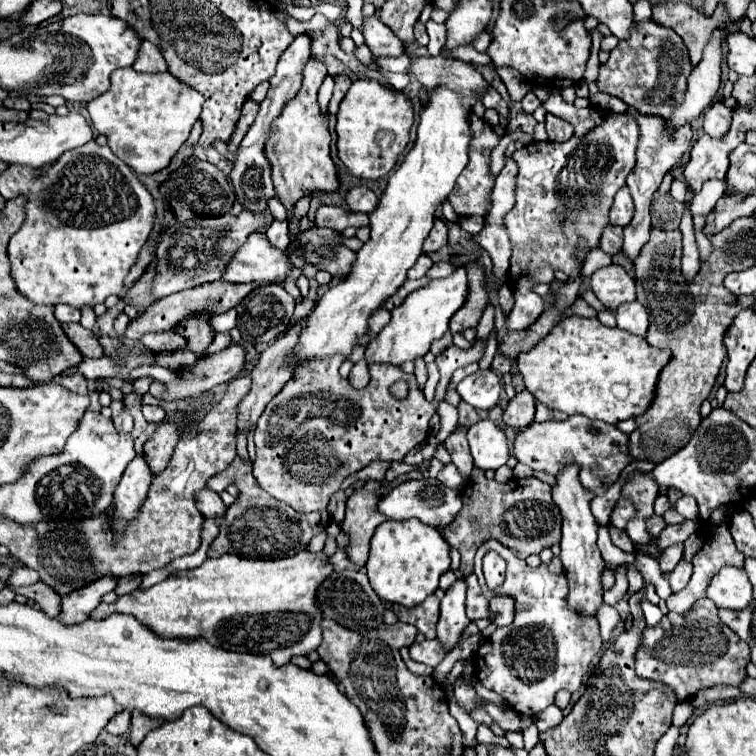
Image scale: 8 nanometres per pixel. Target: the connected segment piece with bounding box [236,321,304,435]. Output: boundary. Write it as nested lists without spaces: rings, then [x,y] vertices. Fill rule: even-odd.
[[[300,321],[300,323],[296,323],[294,327],[290,327],[288,329],[288,333],[282,337],[282,339],[278,339],[274,345],[270,345],[262,355],[260,355],[260,359],[258,359],[258,363],[254,365],[254,369],[252,369],[252,373],[250,373],[250,377],[252,377],[252,387],[250,387],[250,391],[244,395],[244,399],[238,403],[238,431],[236,433],[240,433],[240,431],[244,431],[246,435],[256,427],[256,421],[258,421],[258,417],[262,415],[262,411],[264,411],[264,407],[268,405],[268,401],[286,385],[286,381],[290,379],[290,371],[282,365],[284,363],[284,355],[286,355],[286,351],[290,349],[290,347],[294,347],[296,345],[296,337],[298,337],[298,331],[302,329],[302,325],[304,325],[304,321]]]

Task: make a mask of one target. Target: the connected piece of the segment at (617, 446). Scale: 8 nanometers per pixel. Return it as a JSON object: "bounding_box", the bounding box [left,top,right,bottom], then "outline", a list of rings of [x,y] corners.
{"bounding_box":[514,415,634,495],"outline":[[[572,415],[564,421],[546,421],[546,423],[532,423],[526,431],[522,431],[514,441],[514,457],[528,465],[530,469],[540,469],[550,475],[556,475],[570,463],[578,463],[580,469],[580,481],[586,489],[594,491],[596,495],[602,495],[608,491],[608,475],[612,475],[612,483],[618,481],[620,473],[634,461],[634,457],[628,453],[628,435],[622,433],[616,425],[608,425],[604,421],[592,421],[584,415]]]}

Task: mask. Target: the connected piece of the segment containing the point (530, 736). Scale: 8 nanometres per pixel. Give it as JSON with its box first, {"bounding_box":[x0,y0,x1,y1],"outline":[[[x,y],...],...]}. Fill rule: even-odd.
{"bounding_box":[522,723,538,751],"outline":[[[532,723],[528,729],[524,729],[524,731],[522,731],[522,735],[524,735],[524,745],[526,745],[524,749],[526,749],[526,751],[530,751],[530,749],[538,743],[538,727]]]}

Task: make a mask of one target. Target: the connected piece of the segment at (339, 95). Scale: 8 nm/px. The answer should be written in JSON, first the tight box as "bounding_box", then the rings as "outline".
{"bounding_box":[328,73,352,115],"outline":[[[344,73],[342,75],[334,75],[334,95],[332,95],[330,103],[328,103],[328,113],[336,115],[338,105],[344,99],[344,95],[346,95],[346,91],[348,91],[350,85],[352,85],[352,79],[348,75],[344,75]]]}

